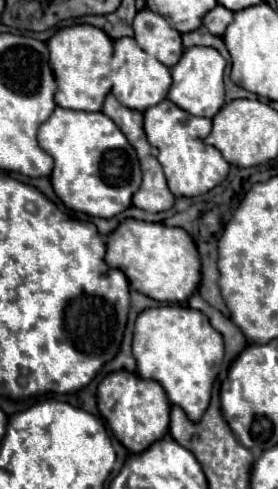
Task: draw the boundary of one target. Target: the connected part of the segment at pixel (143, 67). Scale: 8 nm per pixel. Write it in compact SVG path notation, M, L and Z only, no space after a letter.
M122 37L118 41L114 41L114 57L112 57L112 93L116 95L116 99L128 107L128 109L136 109L136 111L146 111L152 105L158 105L162 99L166 99L166 93L172 85L172 77L166 65L162 65L160 61L156 61L156 57L144 53L136 41L132 37Z

